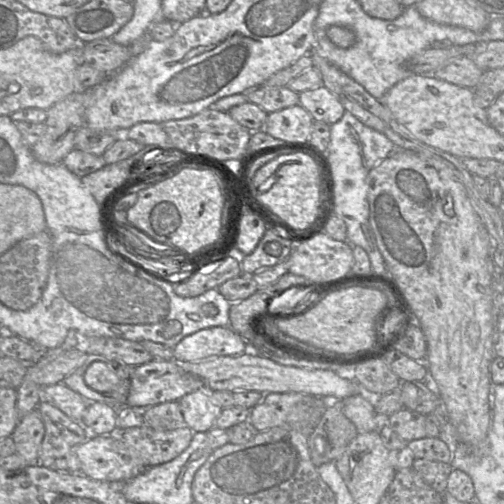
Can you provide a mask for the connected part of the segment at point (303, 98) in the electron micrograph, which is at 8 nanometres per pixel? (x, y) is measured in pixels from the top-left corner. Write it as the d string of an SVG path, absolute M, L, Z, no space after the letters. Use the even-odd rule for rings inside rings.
M323 85L301 92L299 105L311 114L315 122L328 125L338 122L346 112L338 98Z

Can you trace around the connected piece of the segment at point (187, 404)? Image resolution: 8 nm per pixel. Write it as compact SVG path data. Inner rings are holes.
M206 388L184 395L179 405L186 425L194 433L211 430L222 412L222 407L212 399Z

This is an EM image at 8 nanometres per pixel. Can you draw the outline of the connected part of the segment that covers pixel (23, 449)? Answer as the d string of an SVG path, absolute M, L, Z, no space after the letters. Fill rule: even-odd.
M37 409L19 419L11 437L16 446L16 453L25 461L26 465L39 464L39 448L45 434L45 427Z

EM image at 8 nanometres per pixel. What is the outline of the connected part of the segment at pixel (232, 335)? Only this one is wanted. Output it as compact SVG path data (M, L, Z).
M209 327L184 337L173 348L173 359L190 362L211 356L240 355L247 351L247 342L231 327Z

